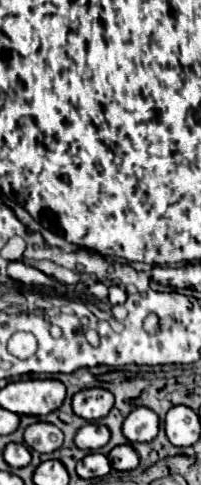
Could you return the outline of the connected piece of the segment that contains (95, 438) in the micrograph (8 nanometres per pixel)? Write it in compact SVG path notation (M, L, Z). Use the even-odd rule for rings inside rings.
M87 423L77 431L75 437L75 445L79 449L89 449L89 451L103 447L107 441L109 441L109 429L99 423Z

